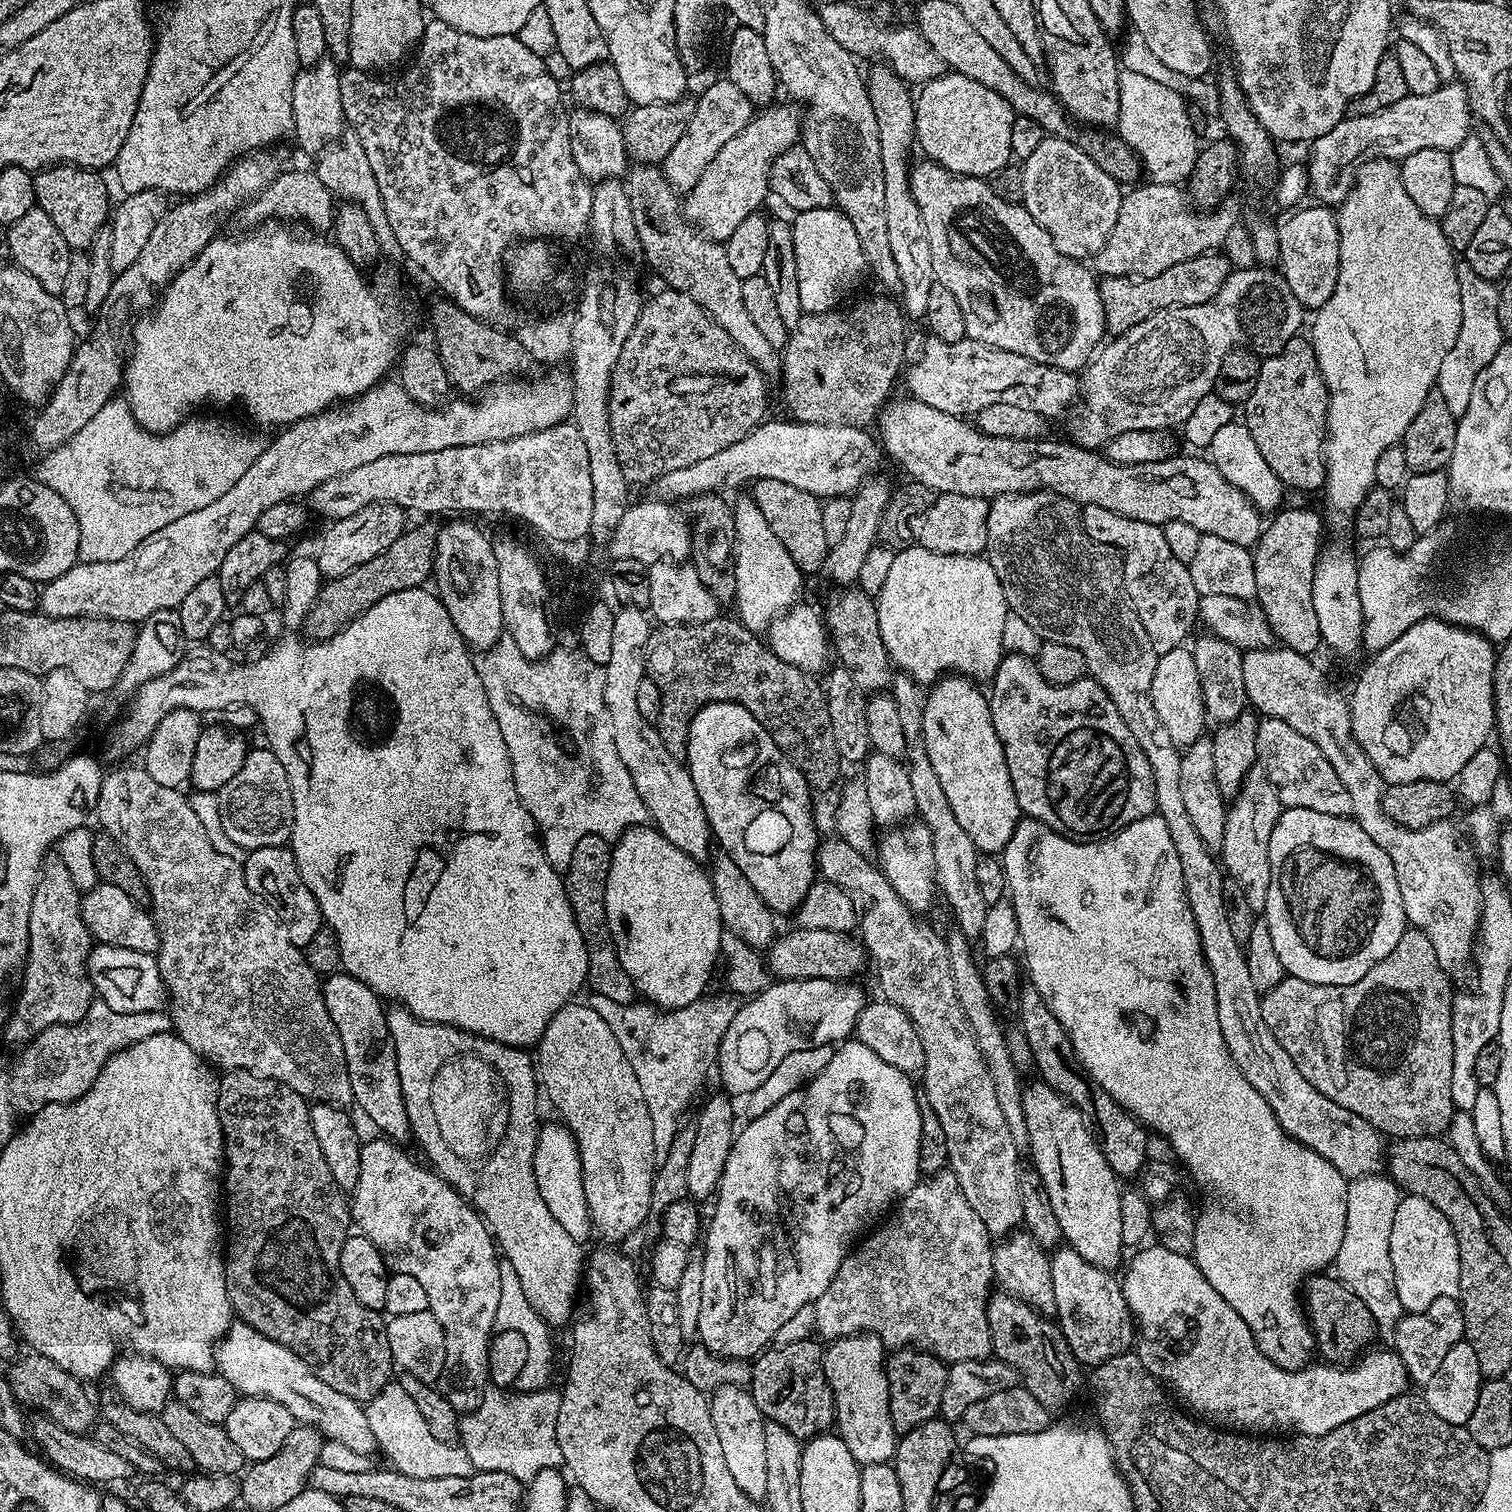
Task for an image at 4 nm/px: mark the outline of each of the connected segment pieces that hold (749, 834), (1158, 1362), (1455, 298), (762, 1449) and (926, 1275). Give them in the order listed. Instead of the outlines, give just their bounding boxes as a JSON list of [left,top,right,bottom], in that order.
[[686,702,818,914],[1122,1242,1409,1436],[1310,158,1462,527],[710,1386,766,1501],[815,1170,994,1365]]

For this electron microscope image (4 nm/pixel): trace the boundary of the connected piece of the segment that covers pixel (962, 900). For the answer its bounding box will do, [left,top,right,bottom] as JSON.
[890,675,989,941]

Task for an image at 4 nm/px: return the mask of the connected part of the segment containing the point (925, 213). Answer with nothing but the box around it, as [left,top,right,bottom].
[910,158,1106,373]

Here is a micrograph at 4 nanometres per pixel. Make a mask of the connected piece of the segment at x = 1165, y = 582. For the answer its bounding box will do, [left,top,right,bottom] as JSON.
[1080,504,1201,657]

